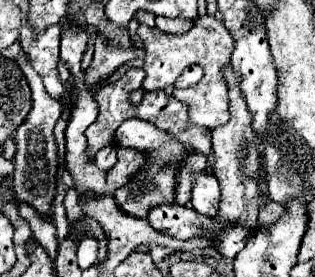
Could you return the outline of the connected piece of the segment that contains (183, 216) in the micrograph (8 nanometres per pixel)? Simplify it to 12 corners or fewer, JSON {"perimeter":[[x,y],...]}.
{"perimeter":[[179,204],[155,206],[147,220],[181,240],[205,234],[213,218]]}

